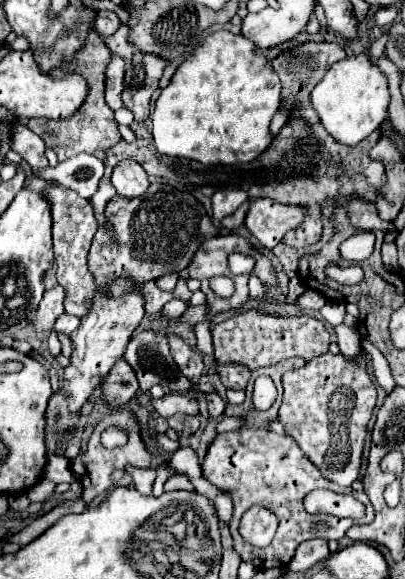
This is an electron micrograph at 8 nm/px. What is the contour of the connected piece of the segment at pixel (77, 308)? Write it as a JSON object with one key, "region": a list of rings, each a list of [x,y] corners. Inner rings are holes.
{"region":[[[51,184],[43,190],[45,200],[51,204],[51,218],[53,218],[53,254],[57,264],[57,282],[65,290],[65,312],[83,318],[91,306],[93,298],[97,294],[95,276],[89,272],[87,266],[87,254],[93,240],[93,234],[97,232],[97,218],[91,206],[91,200],[81,198],[77,192],[67,190],[61,184]]]}

